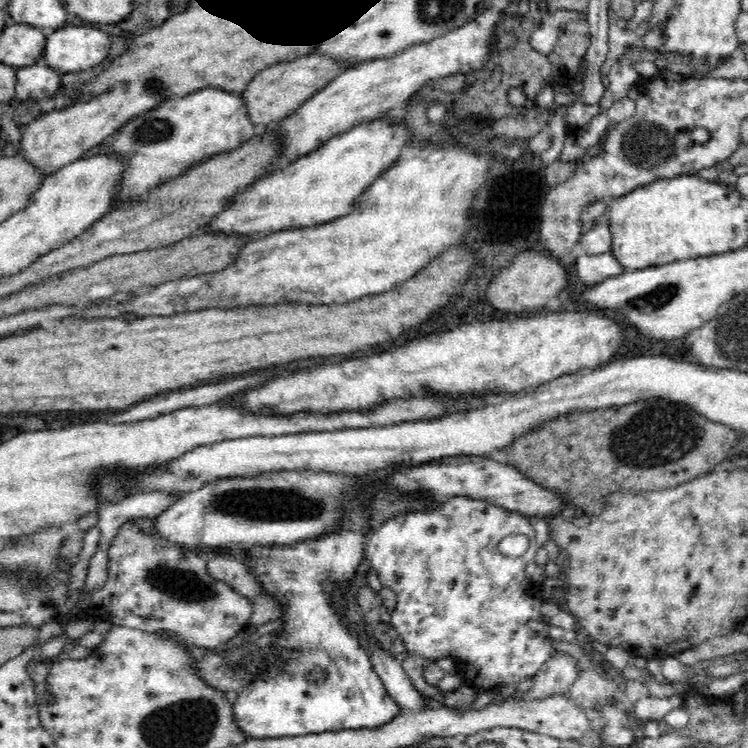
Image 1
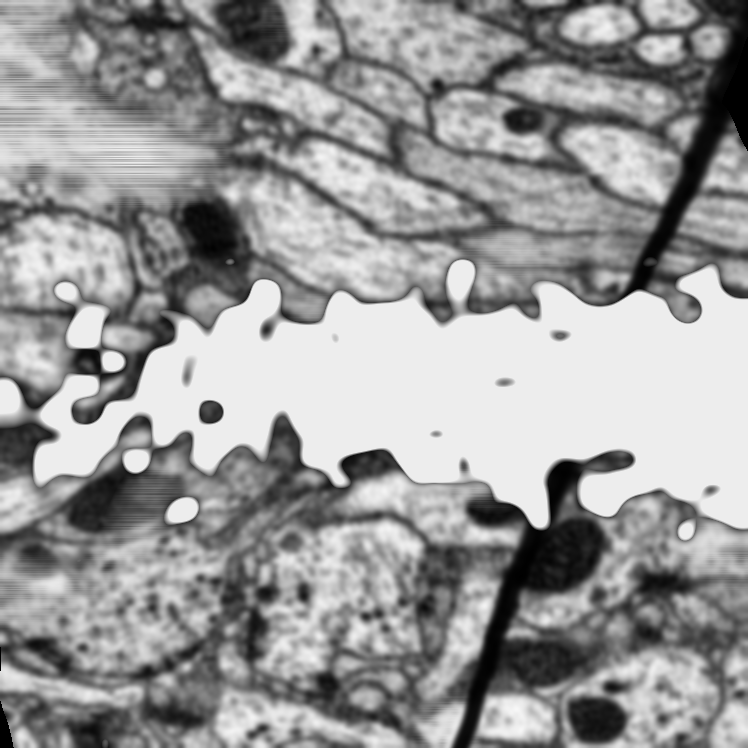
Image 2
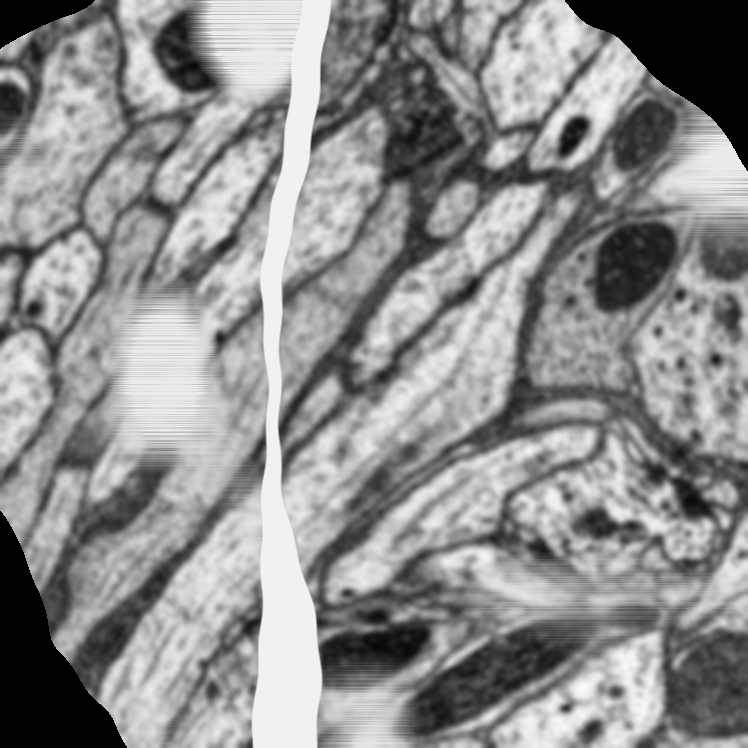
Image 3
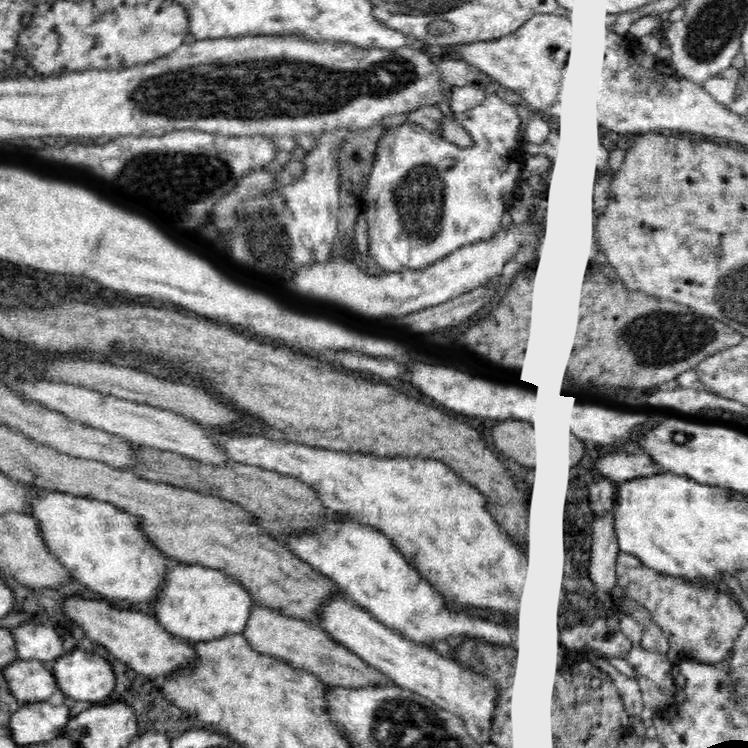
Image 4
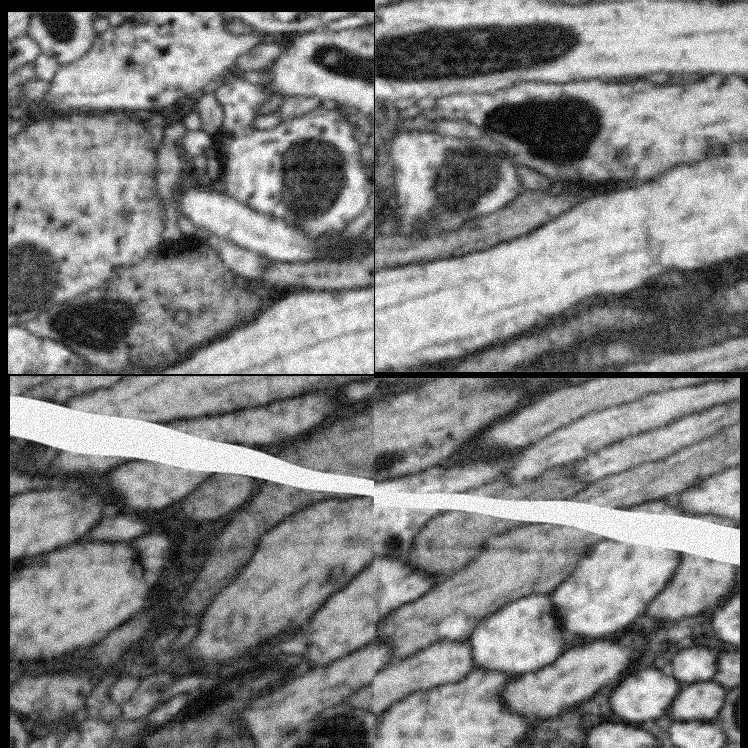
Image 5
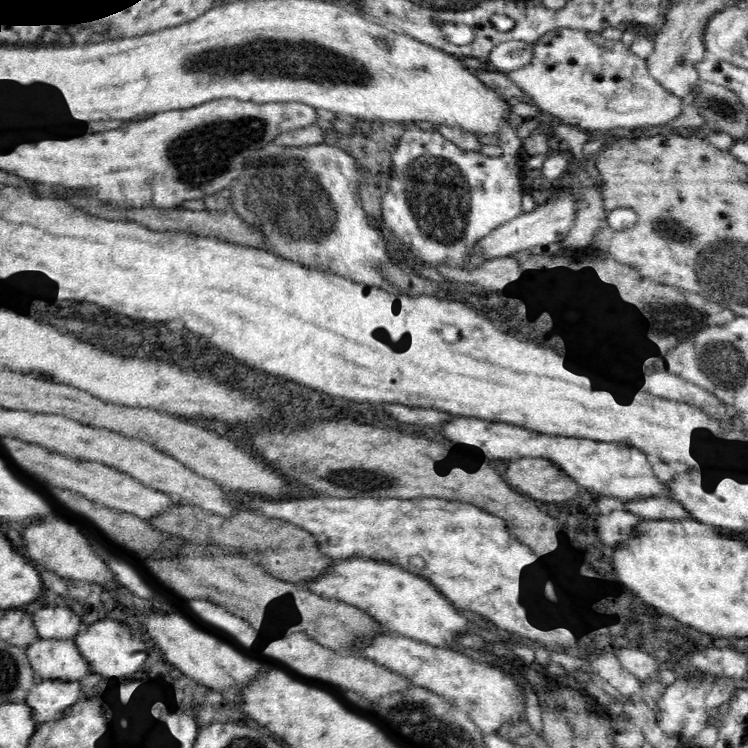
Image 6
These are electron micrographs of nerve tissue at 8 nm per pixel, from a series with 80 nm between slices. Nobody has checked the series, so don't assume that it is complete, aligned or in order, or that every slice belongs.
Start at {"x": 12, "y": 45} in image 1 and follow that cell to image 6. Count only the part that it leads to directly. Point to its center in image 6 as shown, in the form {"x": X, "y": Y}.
{"x": 52, "y": 659}

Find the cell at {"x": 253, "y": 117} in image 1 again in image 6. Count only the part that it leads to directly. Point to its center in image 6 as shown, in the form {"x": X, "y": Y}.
{"x": 295, "y": 655}

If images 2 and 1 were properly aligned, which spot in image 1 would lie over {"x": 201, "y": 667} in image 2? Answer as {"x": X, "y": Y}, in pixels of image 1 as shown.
{"x": 596, "y": 655}

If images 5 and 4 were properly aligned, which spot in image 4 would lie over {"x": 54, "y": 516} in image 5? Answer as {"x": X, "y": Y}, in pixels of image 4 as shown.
{"x": 706, "y": 454}

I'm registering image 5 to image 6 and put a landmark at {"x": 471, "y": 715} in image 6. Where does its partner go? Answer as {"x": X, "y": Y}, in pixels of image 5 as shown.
{"x": 274, "y": 745}

